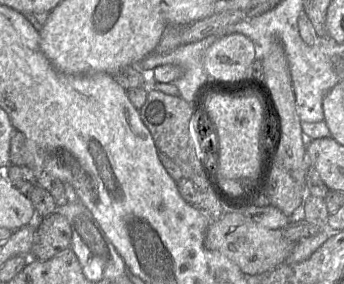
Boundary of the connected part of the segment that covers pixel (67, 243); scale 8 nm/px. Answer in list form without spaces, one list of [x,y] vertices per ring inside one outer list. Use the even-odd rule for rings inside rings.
[[[54,212],[37,221],[30,252],[32,260],[48,260],[71,246],[72,230],[62,213]]]

